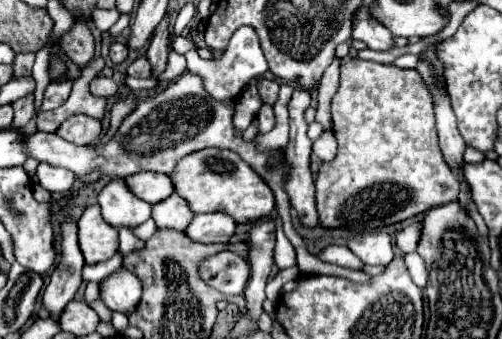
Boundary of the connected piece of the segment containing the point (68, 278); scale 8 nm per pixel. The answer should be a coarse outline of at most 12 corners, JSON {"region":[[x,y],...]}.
{"region":[[67,218],[63,258],[43,292],[49,318],[59,320],[83,284],[77,226]]}

